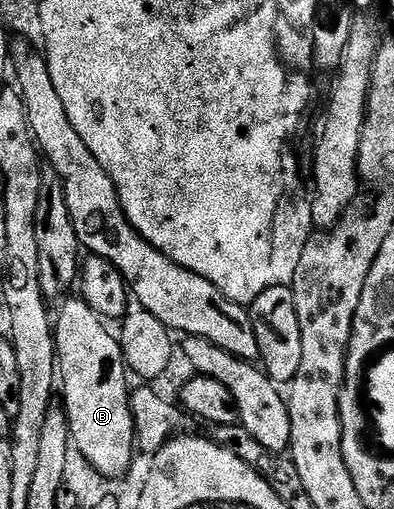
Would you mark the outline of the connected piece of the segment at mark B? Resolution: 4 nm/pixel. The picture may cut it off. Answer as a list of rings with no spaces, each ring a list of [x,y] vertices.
[[[79,296],[69,297],[60,315],[54,318],[56,361],[58,363],[58,382],[64,385],[62,409],[68,415],[70,442],[80,449],[80,454],[104,478],[116,478],[132,466],[132,450],[137,449],[136,433],[132,409],[128,403],[130,397],[129,375],[126,373],[124,353],[119,337],[107,330],[105,319],[101,318],[85,304]]]

